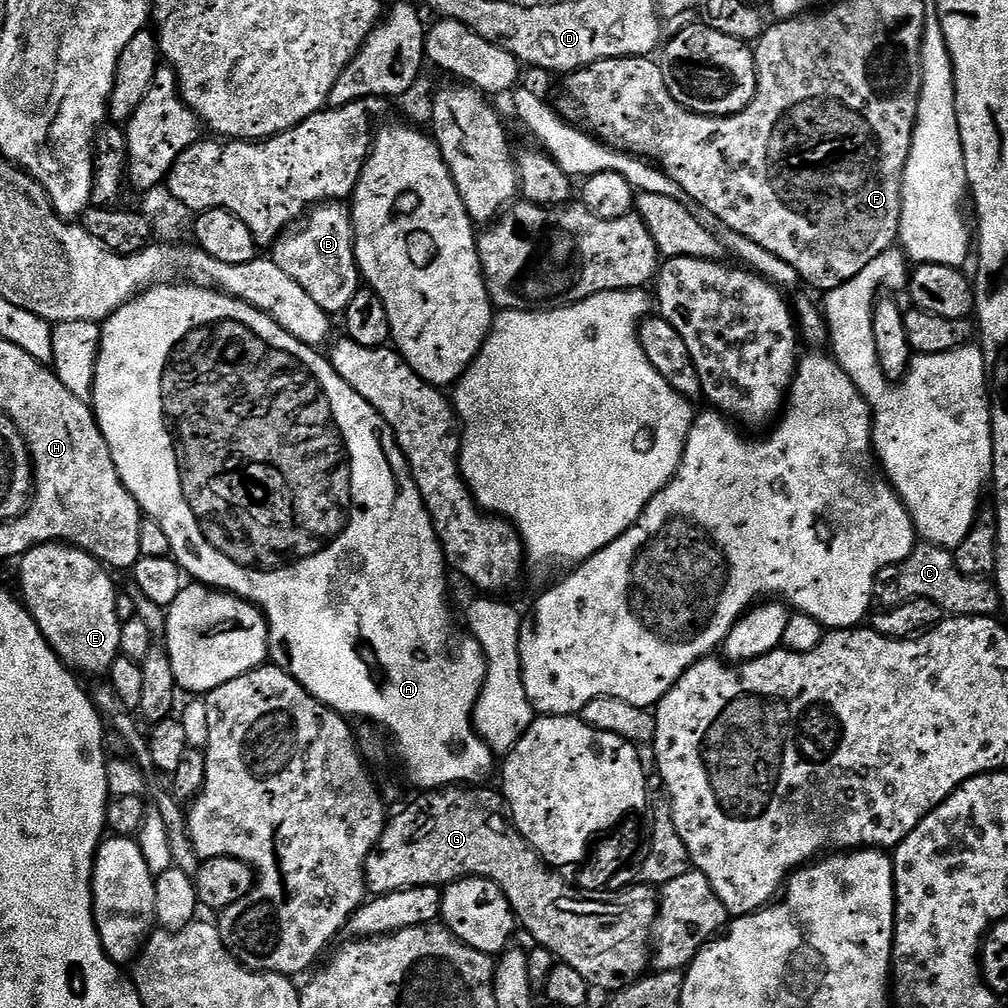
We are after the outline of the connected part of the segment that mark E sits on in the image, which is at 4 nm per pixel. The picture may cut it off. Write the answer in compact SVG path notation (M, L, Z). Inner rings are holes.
M62 542L36 544L19 559L19 564L22 602L42 630L48 644L55 649L56 655L69 666L76 664L90 674L105 675L121 655L123 628L123 621L118 618L117 612L119 591L110 576L112 574L95 556Z

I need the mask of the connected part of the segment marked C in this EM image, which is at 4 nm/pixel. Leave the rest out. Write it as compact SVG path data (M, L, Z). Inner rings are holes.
M927 542L917 543L912 553L899 565L900 588L905 597L933 600L949 617L992 616L1001 611L1000 594L991 579L967 576L958 570L955 555L947 548Z

